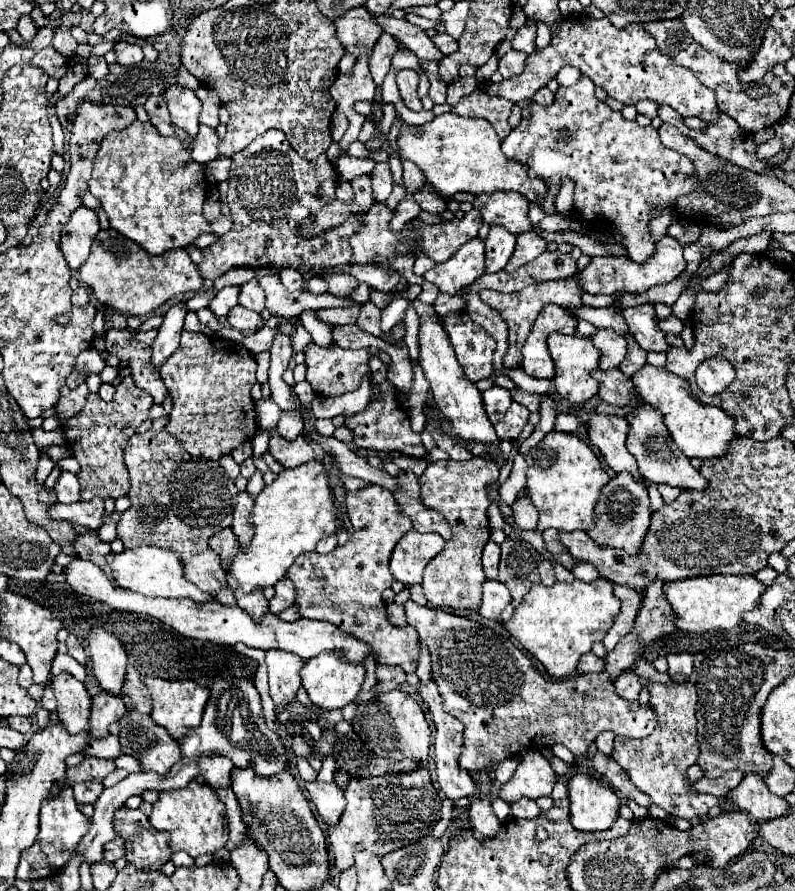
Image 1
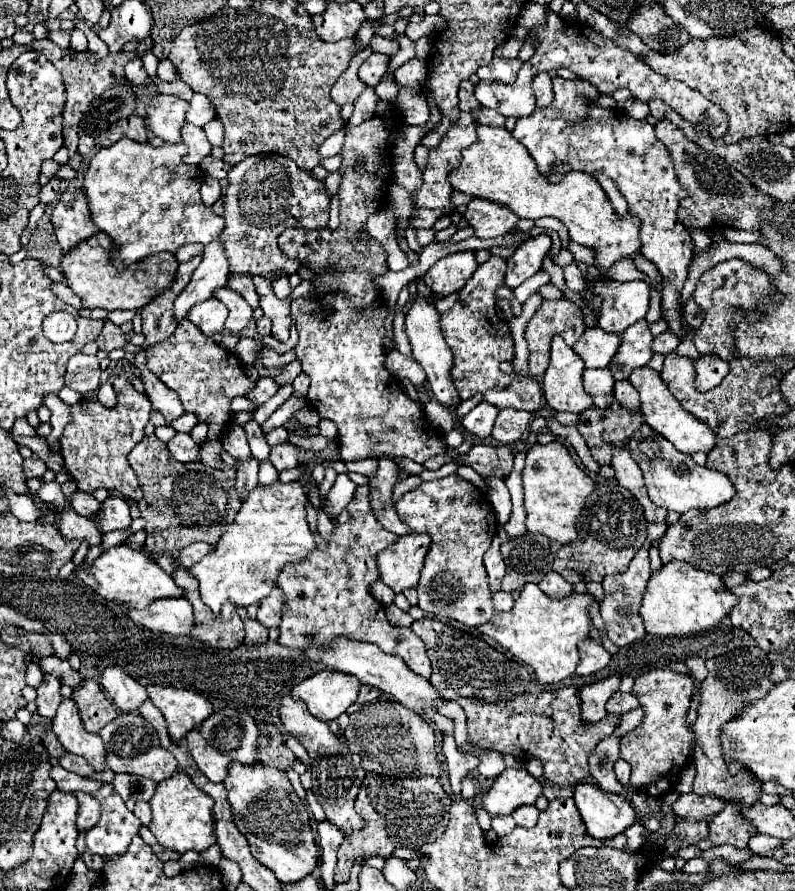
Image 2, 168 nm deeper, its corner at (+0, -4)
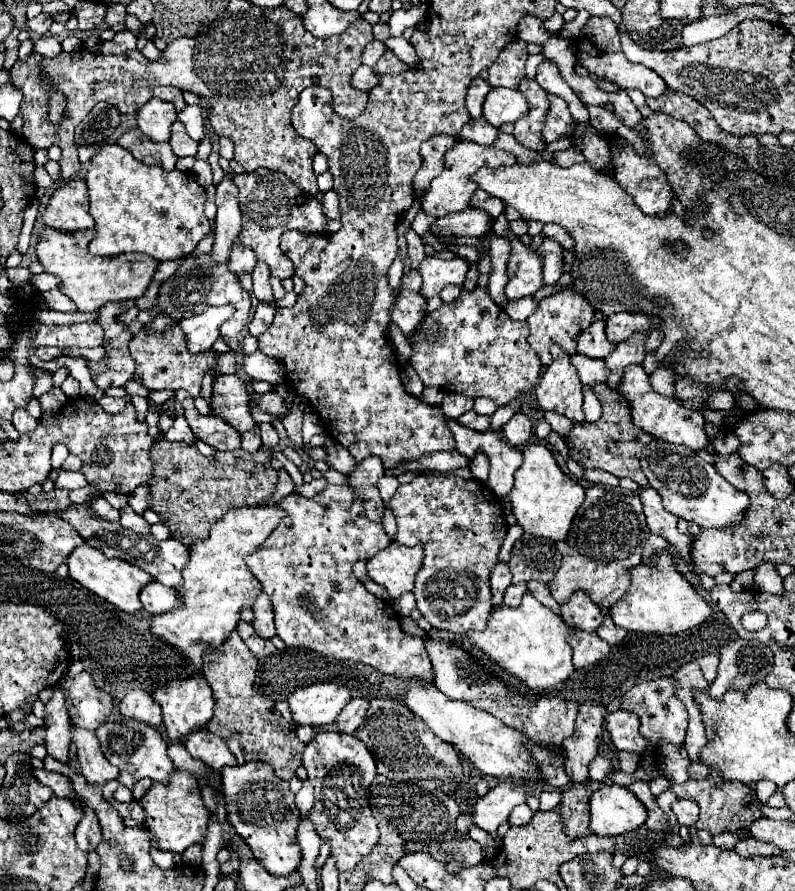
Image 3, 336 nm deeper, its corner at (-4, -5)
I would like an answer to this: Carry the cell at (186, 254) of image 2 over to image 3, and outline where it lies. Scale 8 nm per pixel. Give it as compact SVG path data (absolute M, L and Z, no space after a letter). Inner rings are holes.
M182 258L160 262L160 264L158 264L158 270L156 270L156 274L154 274L154 280L156 280L156 282L162 282L162 280L166 280L168 276L172 276L172 272L176 272L176 268L180 266L180 262L182 262Z

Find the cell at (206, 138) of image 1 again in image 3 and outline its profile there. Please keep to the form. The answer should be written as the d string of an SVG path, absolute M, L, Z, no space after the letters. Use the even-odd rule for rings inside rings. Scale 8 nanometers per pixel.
M176 120L172 124L170 146L172 146L172 150L174 150L174 154L178 158L182 158L182 156L196 156L196 150L198 150L198 142L194 142L188 136L188 132L186 132L186 128L184 128L184 124L180 120Z

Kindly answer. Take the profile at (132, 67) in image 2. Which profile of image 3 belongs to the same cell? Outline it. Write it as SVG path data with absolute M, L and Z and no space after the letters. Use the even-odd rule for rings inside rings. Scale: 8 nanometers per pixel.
M158 86L158 88L154 88L154 96L164 100L164 102L172 102L176 112L182 112L186 108L182 92L178 88L174 88L174 86Z

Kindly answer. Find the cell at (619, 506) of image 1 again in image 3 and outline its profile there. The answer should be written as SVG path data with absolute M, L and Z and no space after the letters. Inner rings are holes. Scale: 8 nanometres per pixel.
M604 486L586 488L586 498L578 508L570 534L564 542L558 542L562 554L562 566L548 582L550 594L558 604L570 600L578 590L586 592L598 606L610 608L630 586L630 568L642 560L642 546L650 536L642 502L636 494L622 494Z

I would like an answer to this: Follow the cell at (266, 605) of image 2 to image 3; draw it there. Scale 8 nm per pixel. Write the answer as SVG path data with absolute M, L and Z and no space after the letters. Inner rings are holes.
M260 594L252 606L254 610L254 620L252 626L256 630L256 634L260 638L274 638L276 636L276 628L274 628L274 612L272 612L272 604L268 600L266 594Z

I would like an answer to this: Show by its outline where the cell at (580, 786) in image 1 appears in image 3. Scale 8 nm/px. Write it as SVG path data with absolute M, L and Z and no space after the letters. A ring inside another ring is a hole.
M602 786L590 796L590 830L598 836L634 832L646 818L646 806L624 786Z

